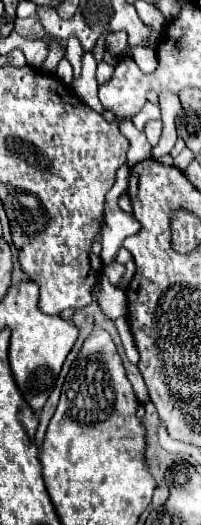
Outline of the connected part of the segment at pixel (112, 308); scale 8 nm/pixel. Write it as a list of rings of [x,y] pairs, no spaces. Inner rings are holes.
[[[102,274],[101,279],[95,287],[95,295],[103,313],[111,319],[117,319],[127,313],[126,292],[122,289],[114,288],[107,277]]]

